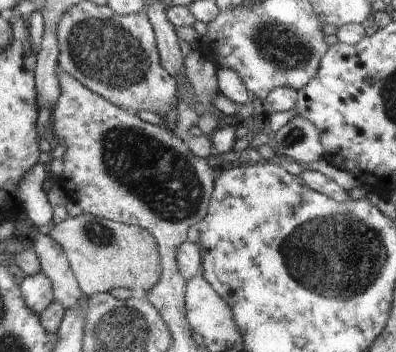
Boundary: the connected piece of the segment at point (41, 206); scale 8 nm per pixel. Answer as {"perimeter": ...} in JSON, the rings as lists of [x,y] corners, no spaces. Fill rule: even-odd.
{"perimeter":[[[38,162],[32,169],[28,169],[22,181],[18,183],[19,189],[16,189],[16,197],[21,198],[24,209],[28,212],[28,219],[37,229],[46,229],[53,212],[53,207],[42,188],[48,178],[48,170],[45,166]]]}

